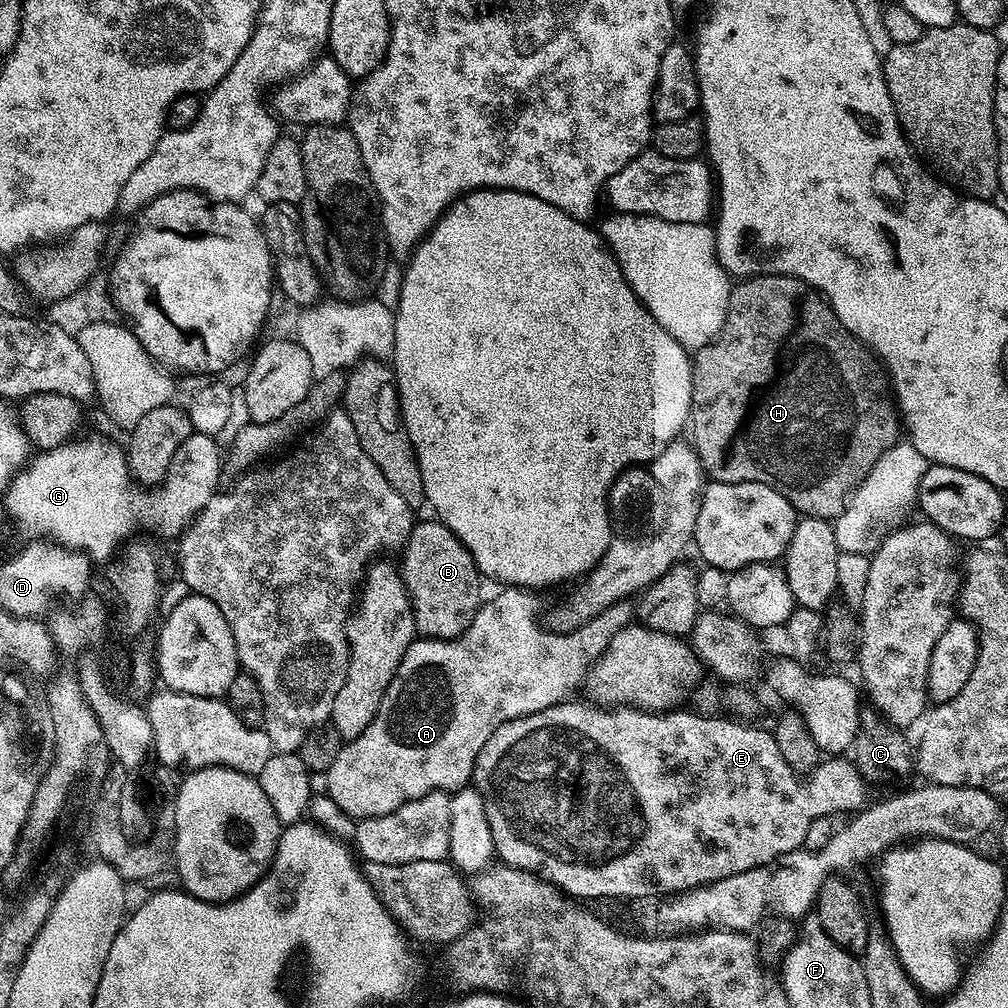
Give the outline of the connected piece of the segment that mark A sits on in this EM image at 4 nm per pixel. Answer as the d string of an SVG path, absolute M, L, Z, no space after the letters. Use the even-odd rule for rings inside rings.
M511 586L501 587L499 591L500 593L493 600L485 599L481 603L480 608L476 612L474 622L470 622L468 629L458 638L453 640L425 640L417 638L413 640L411 646L406 650L406 654L402 654L402 662L398 666L390 686L386 686L386 694L378 706L378 714L374 714L374 722L370 722L370 726L366 726L366 730L362 730L362 734L358 734L358 738L341 743L338 750L338 758L334 758L334 762L329 766L326 773L326 795L334 803L337 803L349 817L362 821L366 818L390 814L394 810L398 810L398 806L402 806L414 798L422 798L422 794L430 794L431 792L453 794L465 787L471 781L474 762L478 758L478 750L482 750L482 746L486 746L486 738L490 738L490 734L494 734L494 730L498 730L498 726L502 726L514 718L538 714L550 706L565 703L571 697L568 695L575 688L577 691L578 685L588 675L589 667L596 657L606 650L610 638L614 638L614 634L618 634L618 630L622 630L626 625L633 623L634 620L633 605L625 602L610 606L606 611L598 614L592 620L587 620L586 623L578 626L572 632L554 632L551 628L542 626L541 617L540 620L536 617L540 612L540 604L536 601L537 593L535 591Z

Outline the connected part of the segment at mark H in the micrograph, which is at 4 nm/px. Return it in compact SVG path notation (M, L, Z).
M754 276L744 278L733 287L726 310L726 322L722 330L706 346L694 353L692 362L692 410L690 413L690 443L700 456L705 473L715 483L737 484L738 482L762 482L794 505L801 517L813 516L823 520L836 521L848 505L852 491L874 470L874 462L890 450L902 436L902 417L898 411L890 377L878 357L867 348L834 314L821 293L809 288L793 276Z

